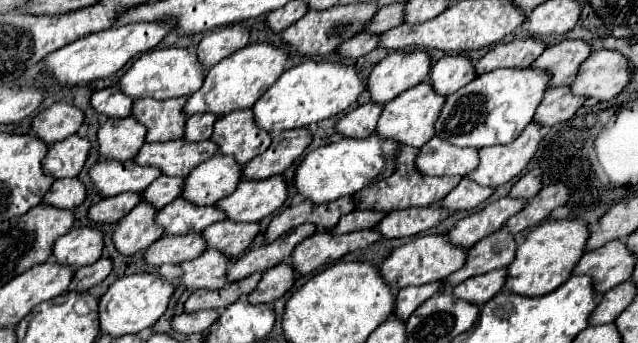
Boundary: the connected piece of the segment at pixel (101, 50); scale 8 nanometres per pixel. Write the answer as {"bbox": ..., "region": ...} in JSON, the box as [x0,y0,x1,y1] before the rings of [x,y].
{"bbox":[46,22,174,84],"region":[[[134,22],[134,26],[114,26],[104,32],[94,32],[48,54],[46,72],[50,72],[62,84],[80,84],[98,78],[108,78],[114,72],[118,72],[130,58],[154,50],[172,30],[174,26],[162,26],[162,22],[146,22],[146,24]]]}

